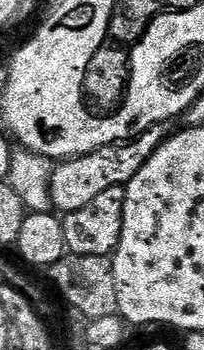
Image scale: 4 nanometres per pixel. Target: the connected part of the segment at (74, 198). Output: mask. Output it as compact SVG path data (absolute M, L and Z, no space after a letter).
M163 125L151 127L148 131L142 131L140 135L135 136L133 141L116 143L114 147L102 147L76 159L62 160L51 172L52 208L59 213L85 209L85 205L89 205L89 201L94 201L99 194L105 193L105 189L126 188L128 181L137 177L141 165L145 165L147 158L167 138L169 131L165 127Z

